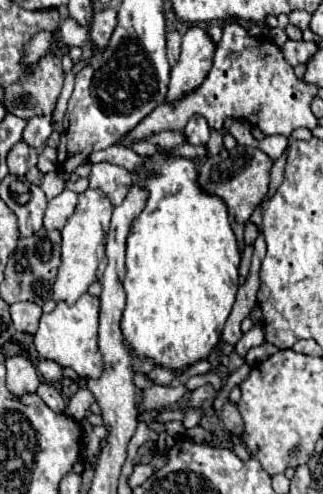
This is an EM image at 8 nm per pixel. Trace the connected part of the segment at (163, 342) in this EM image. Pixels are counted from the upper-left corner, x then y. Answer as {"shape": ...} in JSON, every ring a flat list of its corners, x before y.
{"shape":[[160,150,152,156,146,156,144,166,138,166,134,178,134,184,138,188,144,188,148,192,148,200,144,210,136,216,136,220,132,220,132,232,128,234,126,240,126,278,124,278,124,290,126,290,126,308,124,308,124,316,122,316,122,334,126,338,126,342,132,346,132,354,136,358,152,358,156,364,166,366,166,368,174,368,174,370,184,370,188,364,206,358,218,344,222,328,228,320,228,314,234,306,236,300,236,292,238,292,238,264,240,264,240,250,234,238,234,232,230,228,228,222,228,210,224,200,220,200,220,196,212,196,210,192,204,192,196,180,198,170,196,170,196,162,192,158,182,158,182,156,170,156,166,150]]}

